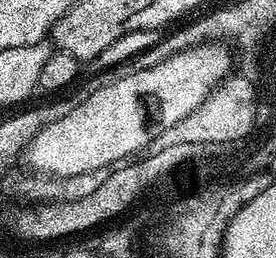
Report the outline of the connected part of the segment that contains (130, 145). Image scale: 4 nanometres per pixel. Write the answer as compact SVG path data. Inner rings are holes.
M224 42L199 44L184 52L174 53L172 57L150 69L119 79L118 82L111 82L104 90L95 91L95 95L85 103L75 107L66 117L58 119L58 122L46 126L29 142L26 149L27 167L33 173L50 177L77 176L87 172L96 174L101 171L99 168L111 169L143 153L162 129L174 126L182 118L186 118L186 114L193 112L220 85L225 76L233 71L228 48L229 45Z

